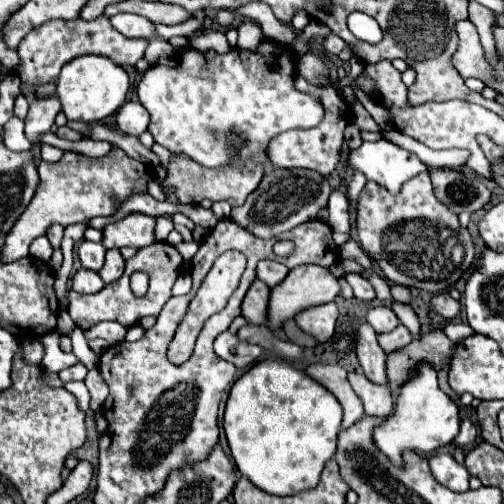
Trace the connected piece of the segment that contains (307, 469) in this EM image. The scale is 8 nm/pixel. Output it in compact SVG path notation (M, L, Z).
M266 359L250 367L230 389L224 431L238 471L270 495L296 495L318 485L324 463L336 453L342 407L304 371L286 359Z

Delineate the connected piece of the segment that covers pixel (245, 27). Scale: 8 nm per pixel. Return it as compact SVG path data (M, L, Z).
M244 21L238 27L238 45L236 45L238 49L242 49L242 51L258 51L262 41L264 41L264 35L262 35L258 23Z

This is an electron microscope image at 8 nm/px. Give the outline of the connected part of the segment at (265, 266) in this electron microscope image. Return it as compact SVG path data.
M268 259L260 261L260 263L258 263L258 269L256 269L258 279L262 279L268 287L276 287L278 283L282 283L284 277L288 275L288 271L290 271L290 269L284 267L282 263L278 263L278 261L268 261Z

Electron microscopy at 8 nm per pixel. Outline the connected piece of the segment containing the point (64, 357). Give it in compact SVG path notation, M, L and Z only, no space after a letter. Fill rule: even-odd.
M54 331L54 333L48 333L42 337L42 345L46 349L44 353L44 359L42 359L42 369L44 371L52 371L52 373L60 373L62 369L66 367L72 367L78 363L78 357L74 353L64 353L60 347L58 347L58 341L60 341L60 335Z

